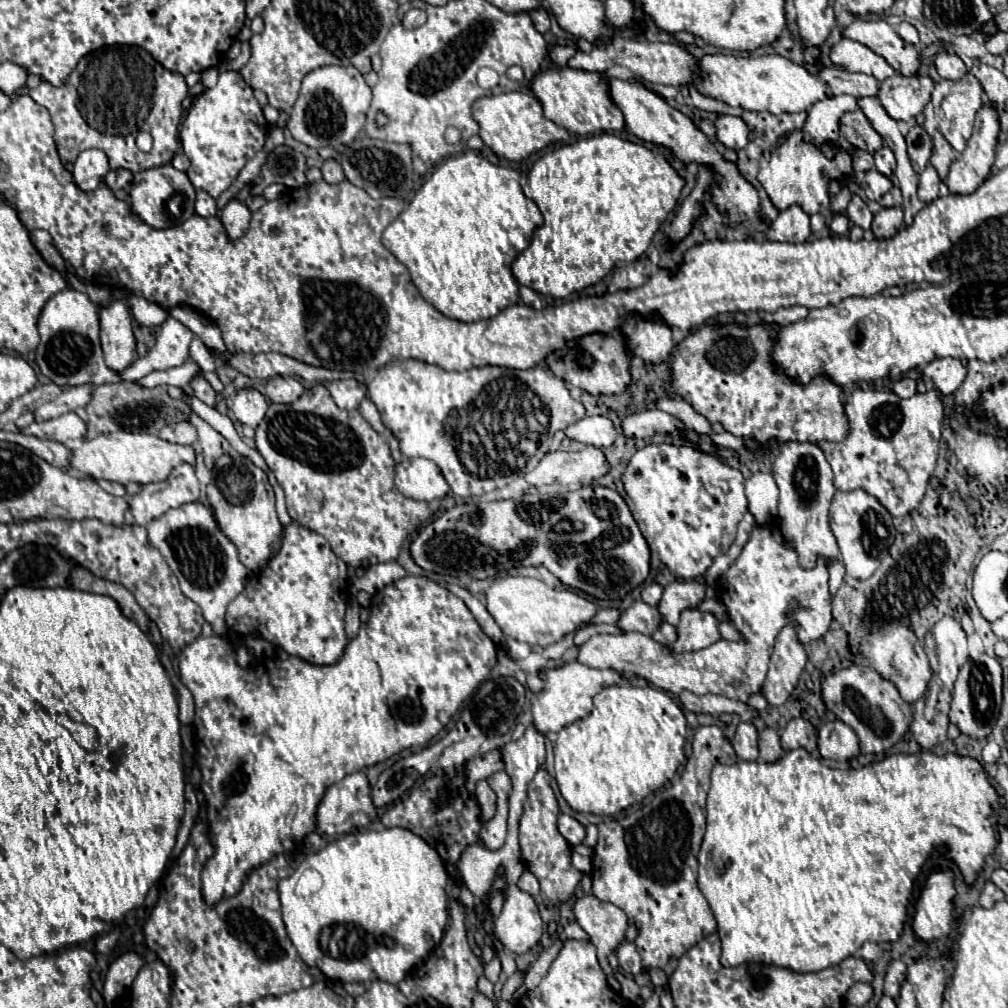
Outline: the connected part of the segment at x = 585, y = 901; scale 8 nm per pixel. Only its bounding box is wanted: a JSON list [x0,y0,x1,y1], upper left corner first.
[575,896,627,956]

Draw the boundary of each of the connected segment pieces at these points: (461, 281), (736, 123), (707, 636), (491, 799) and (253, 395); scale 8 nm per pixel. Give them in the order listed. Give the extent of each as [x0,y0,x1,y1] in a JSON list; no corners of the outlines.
[[383,150,543,322],[717,116,749,150],[673,608,721,652],[475,780,495,822],[233,388,267,428]]

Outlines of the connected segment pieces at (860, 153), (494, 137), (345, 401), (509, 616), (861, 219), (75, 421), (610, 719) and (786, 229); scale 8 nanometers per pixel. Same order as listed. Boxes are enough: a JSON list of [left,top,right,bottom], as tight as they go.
[[851,150,873,174],[471,92,565,161],[327,378,367,410],[485,576,597,646],[845,194,873,230],[51,412,87,442],[555,686,685,816],[767,206,811,242]]

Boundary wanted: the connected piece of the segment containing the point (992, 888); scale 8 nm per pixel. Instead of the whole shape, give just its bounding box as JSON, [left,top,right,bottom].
[979,882,1005,908]

